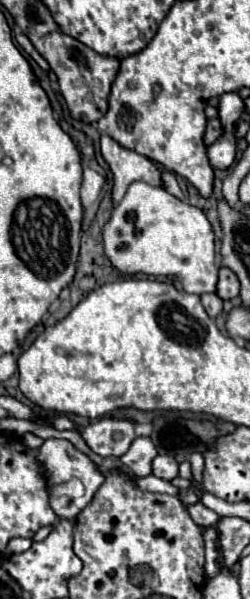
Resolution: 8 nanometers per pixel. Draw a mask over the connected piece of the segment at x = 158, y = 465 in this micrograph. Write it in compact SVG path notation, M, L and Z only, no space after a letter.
M156 456L152 462L154 476L162 480L174 480L178 476L178 462L172 456Z

